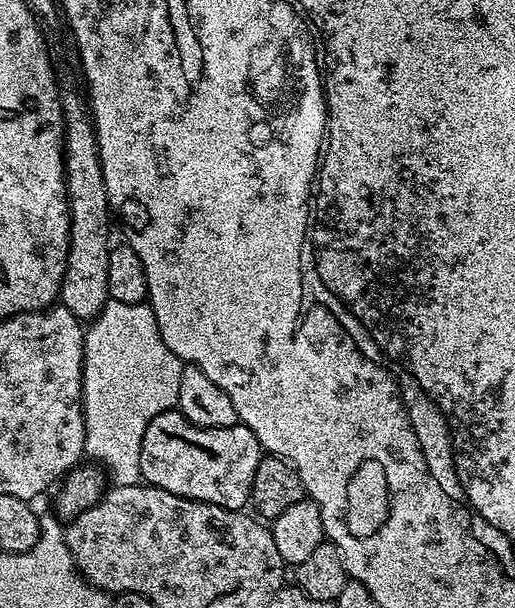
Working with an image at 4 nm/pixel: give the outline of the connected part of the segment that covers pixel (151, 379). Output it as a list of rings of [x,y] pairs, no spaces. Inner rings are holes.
[[[109,299],[101,312],[96,315],[96,319],[87,325],[84,333],[84,456],[89,461],[99,462],[106,473],[107,479],[113,485],[141,483],[140,455],[142,454],[142,438],[146,434],[146,426],[150,426],[150,422],[154,418],[158,418],[158,414],[171,412],[176,408],[178,382],[182,382],[183,369],[184,364],[174,354],[174,350],[170,350],[170,346],[166,346],[166,342],[162,342],[162,334],[158,334],[158,318],[154,318],[154,310],[151,304],[147,302],[127,304],[126,302]]]

